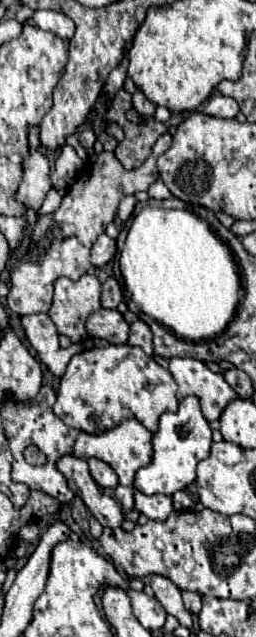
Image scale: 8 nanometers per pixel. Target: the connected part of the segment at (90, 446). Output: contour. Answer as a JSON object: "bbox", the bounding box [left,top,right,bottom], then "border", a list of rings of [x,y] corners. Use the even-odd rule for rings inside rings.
{"bbox":[74,419,152,485],"border":[[[126,419],[120,425],[116,425],[114,429],[108,429],[98,435],[80,431],[76,445],[74,445],[74,457],[84,459],[84,461],[88,461],[90,457],[96,457],[96,459],[108,463],[116,471],[120,485],[132,485],[134,471],[138,471],[138,467],[144,467],[146,463],[150,463],[150,435],[152,433],[138,419]]]}

